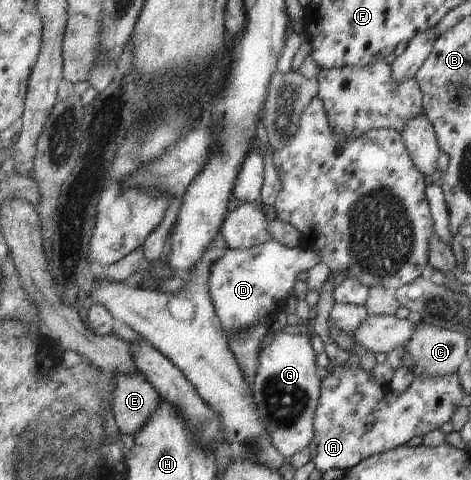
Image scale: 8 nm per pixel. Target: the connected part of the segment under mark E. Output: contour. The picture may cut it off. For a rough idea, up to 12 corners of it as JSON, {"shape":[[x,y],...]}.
{"shape":[[115,372],[112,410],[135,436],[159,409],[160,392],[141,372]]}

